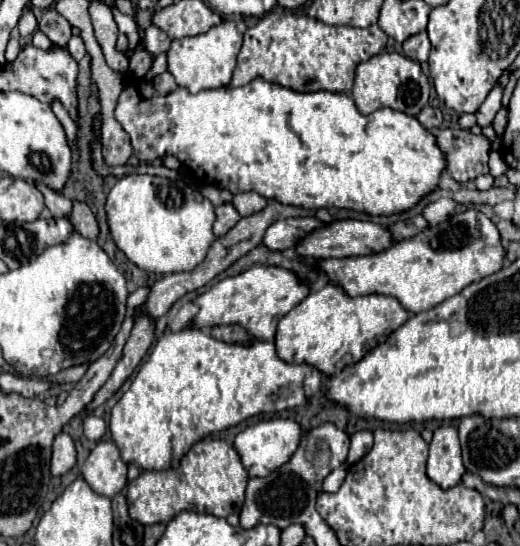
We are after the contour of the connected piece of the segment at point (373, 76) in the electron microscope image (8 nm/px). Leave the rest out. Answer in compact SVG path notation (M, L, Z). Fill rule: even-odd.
M382 52L358 66L354 88L352 88L352 98L356 102L356 108L362 114L372 114L378 108L390 106L404 114L416 116L428 104L428 92L430 92L428 78L424 76L416 60L410 60L398 52Z

